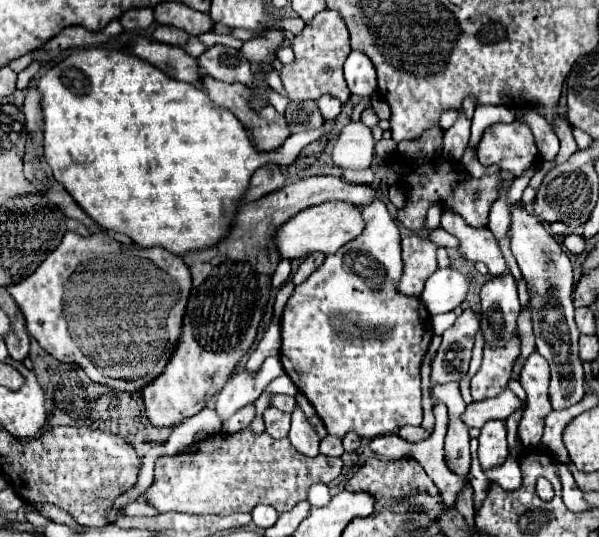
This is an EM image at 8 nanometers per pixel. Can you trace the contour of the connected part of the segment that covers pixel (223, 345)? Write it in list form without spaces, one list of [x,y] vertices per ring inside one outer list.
[[[308,177],[288,183],[266,197],[240,207],[236,223],[222,243],[184,255],[194,287],[184,315],[182,339],[166,373],[142,391],[146,417],[154,427],[178,427],[186,419],[198,415],[204,407],[194,405],[202,405],[214,397],[230,379],[236,363],[248,353],[270,297],[272,273],[282,259],[274,243],[278,227],[308,207],[326,201],[348,201],[360,207],[372,203],[376,193],[374,187],[350,185],[340,177]]]

